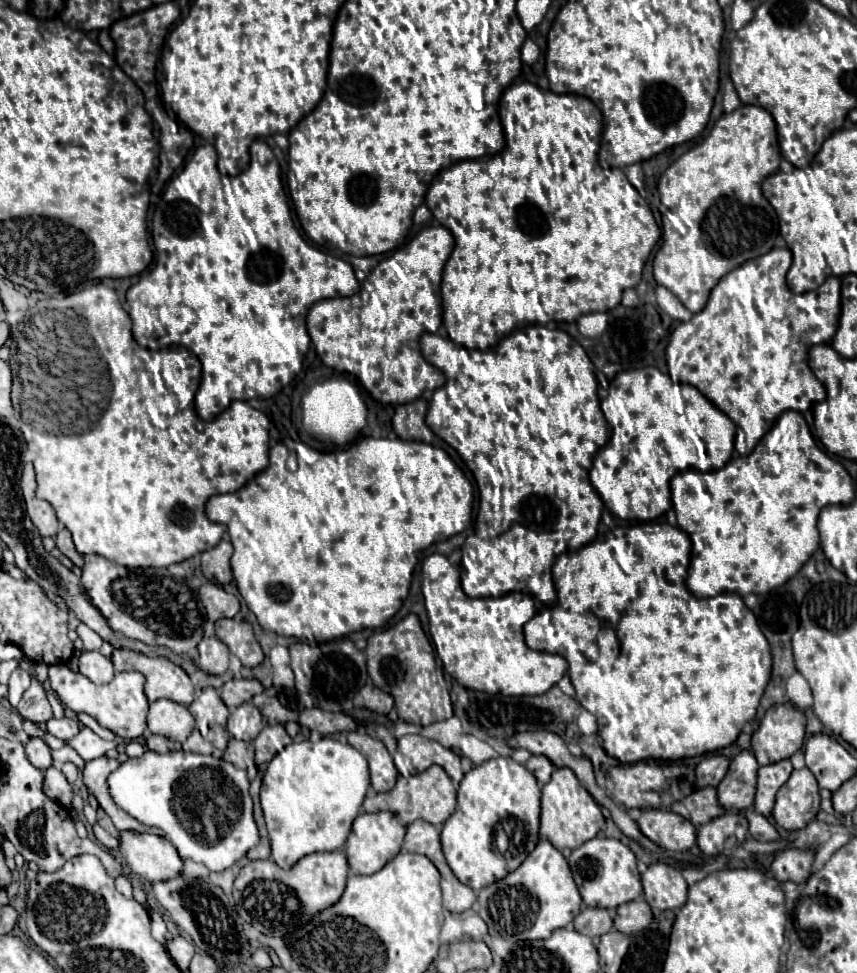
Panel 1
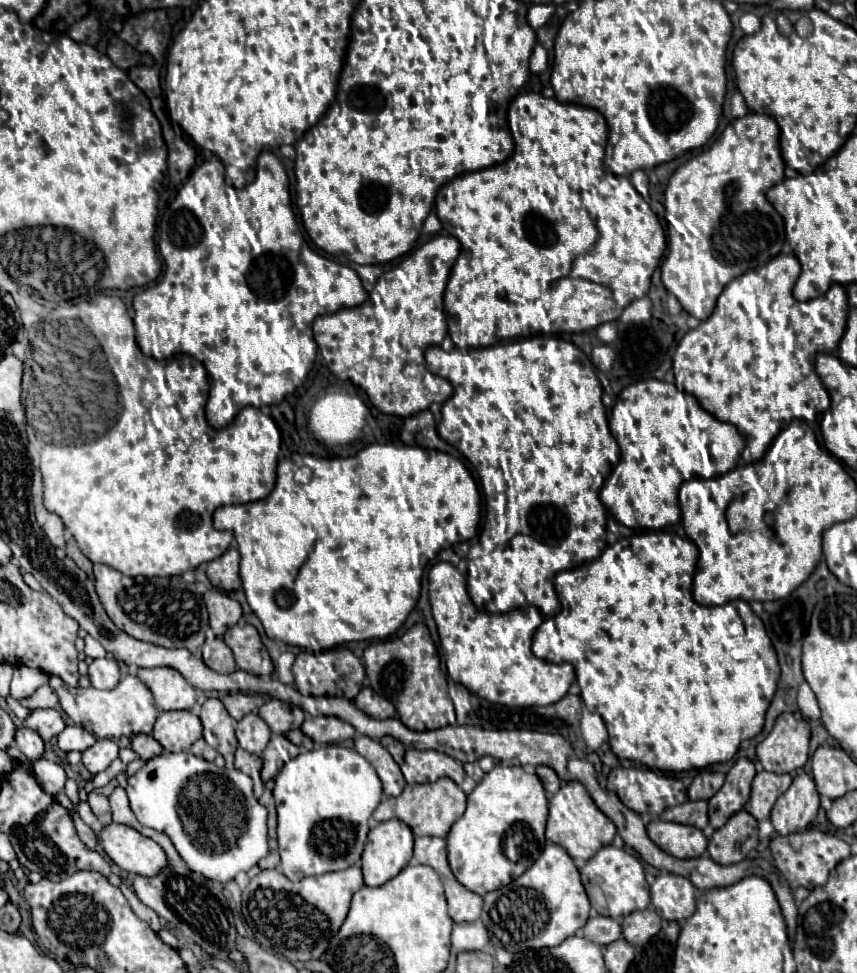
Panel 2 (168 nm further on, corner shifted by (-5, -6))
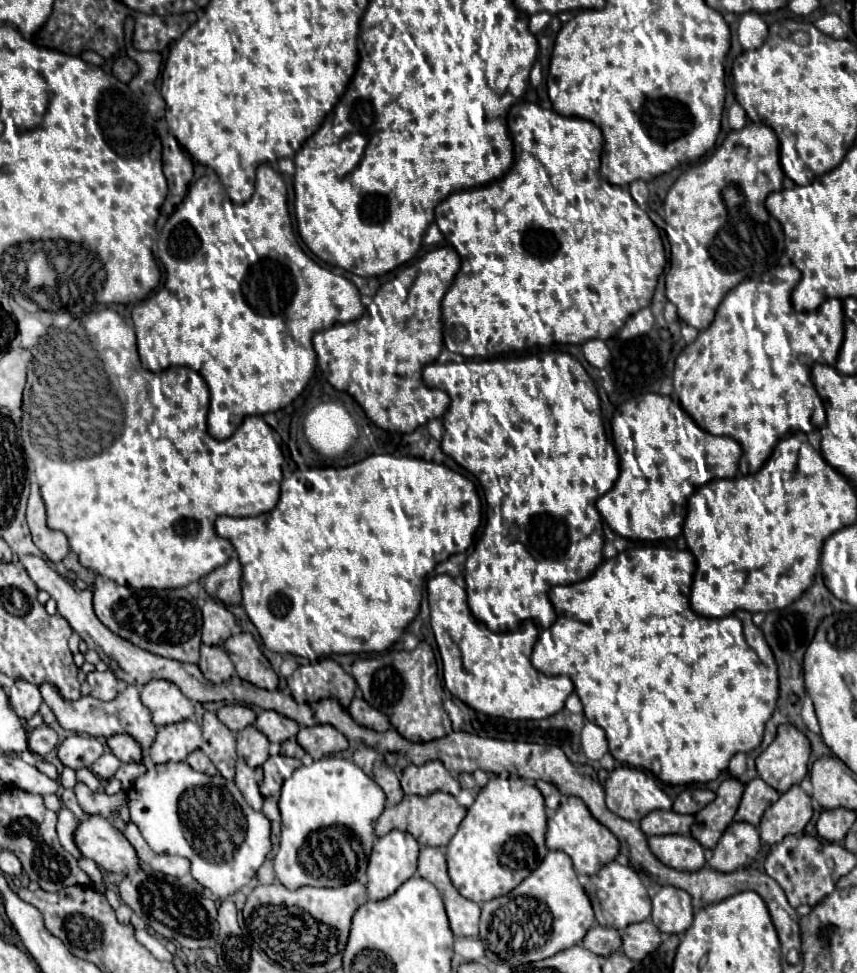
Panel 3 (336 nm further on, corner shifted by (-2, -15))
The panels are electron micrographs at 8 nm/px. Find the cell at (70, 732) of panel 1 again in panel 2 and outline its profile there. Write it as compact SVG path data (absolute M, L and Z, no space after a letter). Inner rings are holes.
M67 726L59 736L57 736L57 744L63 752L71 752L71 750L77 750L77 752L83 752L87 750L89 746L93 746L97 742L97 738L87 732L83 726Z

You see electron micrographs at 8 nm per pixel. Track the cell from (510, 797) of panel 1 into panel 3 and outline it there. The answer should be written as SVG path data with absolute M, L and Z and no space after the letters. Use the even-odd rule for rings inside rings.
M492 777L448 843L448 875L470 901L484 903L510 893L546 857L546 807L540 791L520 777Z

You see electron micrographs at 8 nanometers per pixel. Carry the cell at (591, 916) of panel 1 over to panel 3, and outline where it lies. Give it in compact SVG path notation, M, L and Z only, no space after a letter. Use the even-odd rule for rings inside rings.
M594 925L584 937L584 947L596 955L608 957L610 953L614 953L622 947L622 939L614 927Z

